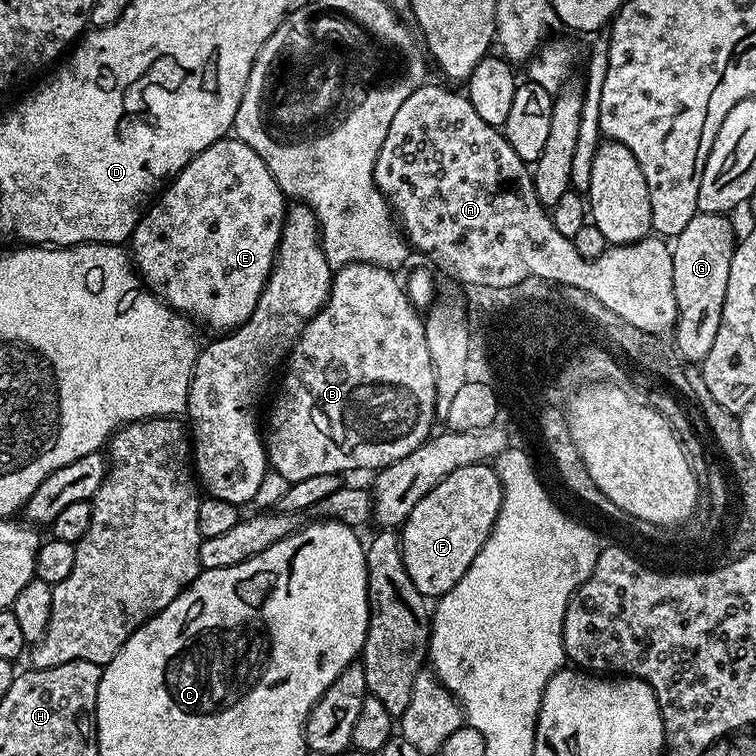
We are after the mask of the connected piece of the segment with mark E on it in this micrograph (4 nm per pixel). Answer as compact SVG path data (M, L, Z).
M225 138L214 142L206 150L202 150L188 163L182 171L168 181L166 187L143 209L140 221L132 231L130 237L130 259L142 281L143 287L149 292L156 293L173 312L181 316L191 318L197 325L205 324L208 328L217 328L217 333L224 334L229 330L235 330L247 322L250 314L258 306L258 298L266 286L268 276L272 273L272 263L276 260L276 251L280 245L280 235L284 229L284 217L286 215L286 197L274 174L262 162L262 158L246 142L235 138Z

